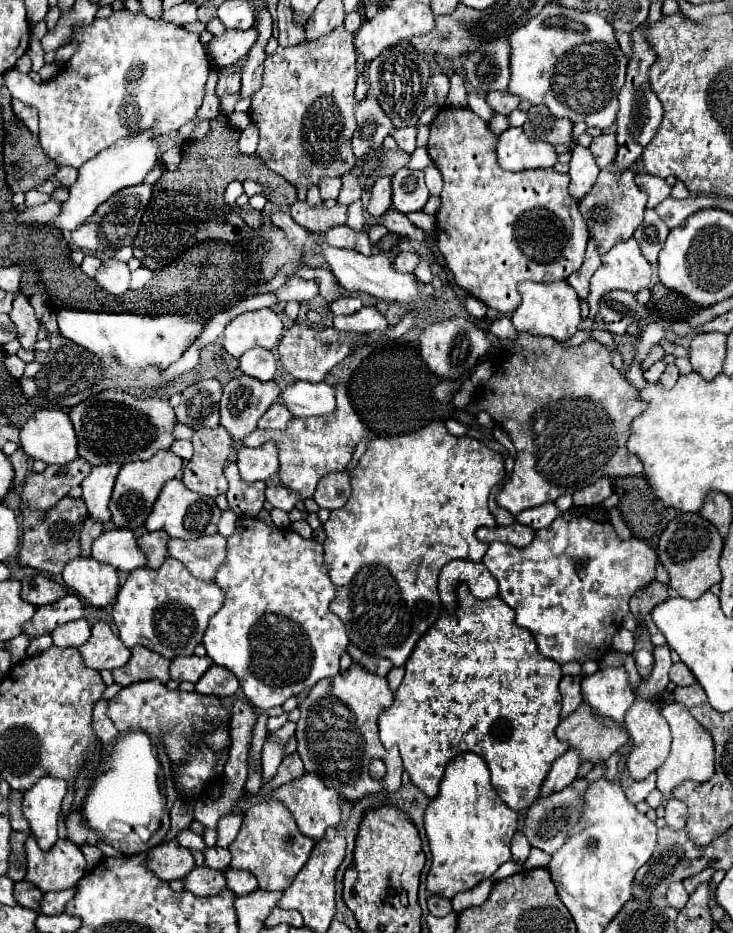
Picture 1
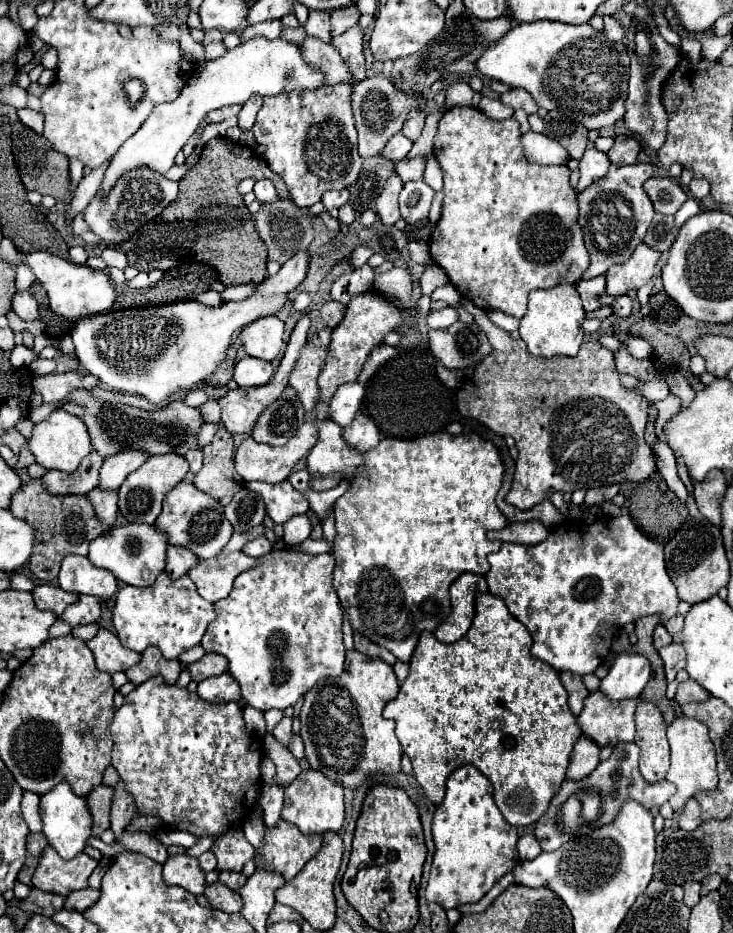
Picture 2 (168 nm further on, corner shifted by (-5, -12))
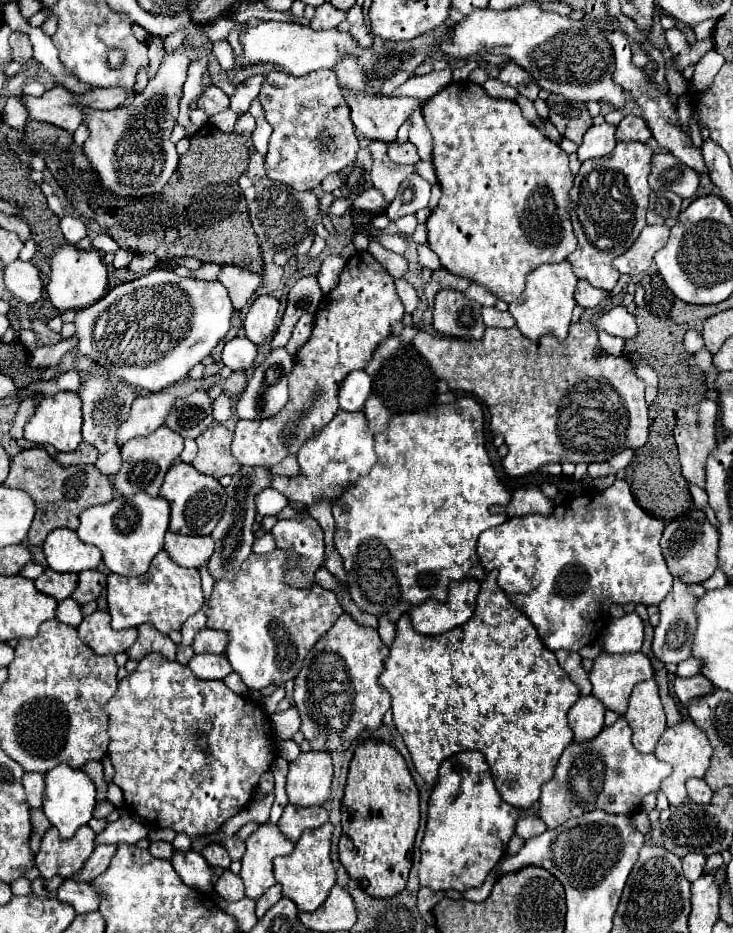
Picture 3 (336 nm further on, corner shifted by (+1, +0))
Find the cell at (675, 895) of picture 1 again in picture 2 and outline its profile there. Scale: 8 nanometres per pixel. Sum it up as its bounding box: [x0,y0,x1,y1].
[683,882,701,908]

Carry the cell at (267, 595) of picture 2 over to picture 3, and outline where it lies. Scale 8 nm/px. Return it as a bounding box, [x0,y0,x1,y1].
[207,550,343,690]

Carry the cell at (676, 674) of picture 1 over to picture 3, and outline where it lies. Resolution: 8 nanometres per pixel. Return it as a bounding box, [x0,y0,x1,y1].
[673,674,715,704]

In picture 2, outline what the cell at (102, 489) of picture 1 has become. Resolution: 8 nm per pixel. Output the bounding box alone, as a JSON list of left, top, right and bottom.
[99,450,147,490]

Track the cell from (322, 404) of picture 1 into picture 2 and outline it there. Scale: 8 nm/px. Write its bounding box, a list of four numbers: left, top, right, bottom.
[329,382,365,428]

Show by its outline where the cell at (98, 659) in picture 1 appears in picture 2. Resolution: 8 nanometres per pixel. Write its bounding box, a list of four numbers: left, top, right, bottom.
[87,628,141,674]

